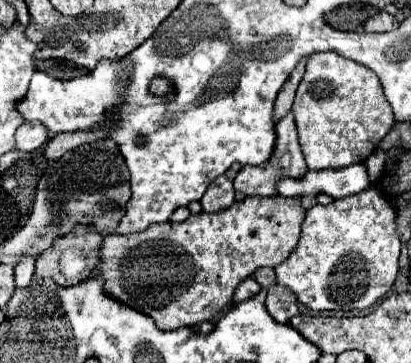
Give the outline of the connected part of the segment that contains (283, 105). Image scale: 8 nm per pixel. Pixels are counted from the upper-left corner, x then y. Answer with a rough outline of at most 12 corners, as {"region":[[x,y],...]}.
{"region":[[305,62],[295,66],[275,102],[275,122],[279,122],[293,104],[295,90],[303,78]]}

